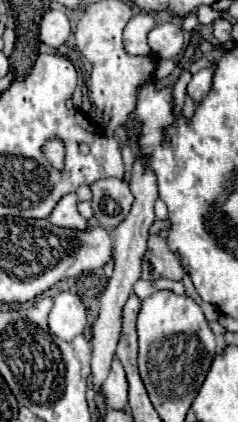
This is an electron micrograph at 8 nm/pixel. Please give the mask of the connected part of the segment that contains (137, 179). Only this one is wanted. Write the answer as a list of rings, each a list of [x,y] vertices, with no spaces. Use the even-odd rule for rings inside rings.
[[[142,160],[134,162],[132,170],[132,182],[130,190],[134,194],[134,204],[130,214],[114,228],[114,276],[110,278],[108,286],[100,294],[100,314],[94,322],[94,342],[92,342],[92,374],[94,374],[94,388],[98,390],[102,386],[102,380],[106,380],[106,372],[110,372],[110,364],[114,360],[118,336],[122,332],[122,306],[126,304],[128,296],[132,294],[134,282],[142,274],[142,256],[146,252],[146,240],[148,230],[154,224],[154,200],[158,198],[158,186],[156,176],[142,166]]]

